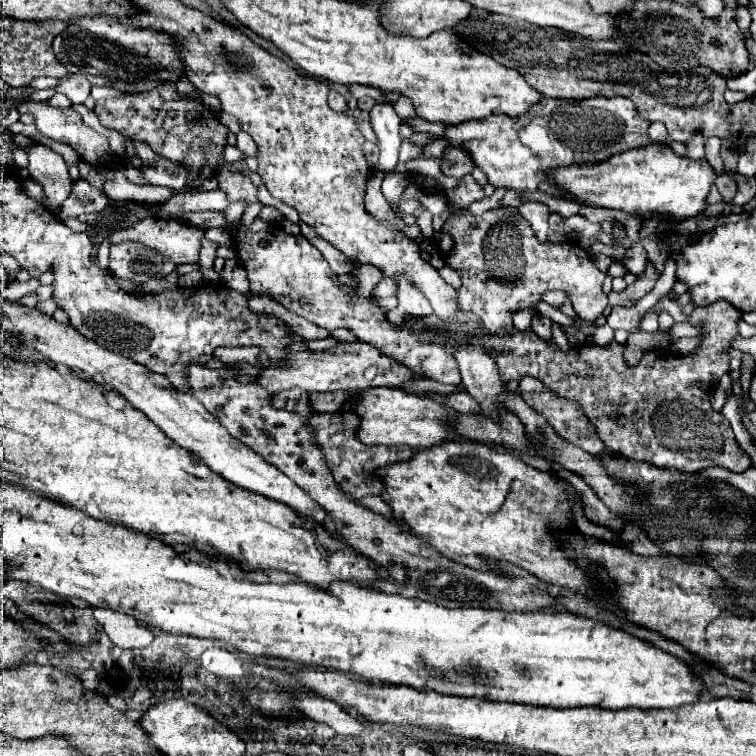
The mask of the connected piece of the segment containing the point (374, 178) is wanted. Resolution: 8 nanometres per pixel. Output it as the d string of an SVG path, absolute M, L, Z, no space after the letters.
M379 171L370 176L365 190L364 204L366 211L379 221L392 218L392 209L381 192L381 184L385 175Z

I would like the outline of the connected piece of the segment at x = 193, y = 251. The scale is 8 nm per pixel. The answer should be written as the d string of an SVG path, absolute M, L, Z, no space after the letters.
M146 218L146 220L140 220L138 224L134 224L132 228L112 232L108 240L110 240L110 244L122 244L122 242L142 244L142 246L146 246L150 250L156 250L160 256L170 258L174 264L196 264L202 238L204 238L204 230L188 226L188 224L180 222L178 218L166 218L166 220L164 218L162 220Z

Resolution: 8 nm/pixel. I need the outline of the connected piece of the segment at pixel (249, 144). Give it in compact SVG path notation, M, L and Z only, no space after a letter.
M246 132L238 134L238 144L236 146L238 146L240 152L244 152L248 156L256 156L256 144L254 144L254 140Z

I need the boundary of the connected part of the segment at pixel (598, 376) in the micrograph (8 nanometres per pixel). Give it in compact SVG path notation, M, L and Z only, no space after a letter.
M718 300L716 304L710 304L708 308L696 308L688 322L692 326L702 324L700 344L690 354L676 354L668 350L648 350L644 352L642 362L636 368L626 366L622 356L622 344L614 342L610 348L600 346L574 346L570 354L560 352L560 348L554 342L540 340L534 332L512 332L512 336L490 336L490 332L484 334L484 344L496 356L496 364L500 368L500 374L504 376L504 382L520 380L520 376L536 376L546 388L550 388L554 394L566 400L574 400L582 406L584 414L592 420L596 426L596 432L600 440L614 452L632 458L656 464L658 468L676 468L682 472L698 472L710 466L724 466L732 472L744 472L752 466L750 456L740 450L730 422L712 410L710 406L710 394L712 394L712 380L720 378L724 372L728 372L730 366L730 350L732 342L738 336L738 320L742 312L736 312L732 304L726 300Z

